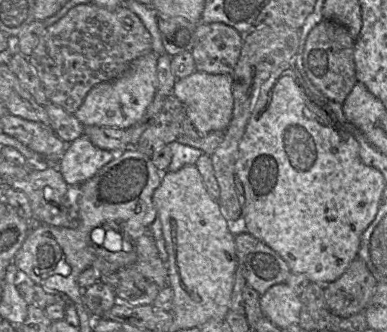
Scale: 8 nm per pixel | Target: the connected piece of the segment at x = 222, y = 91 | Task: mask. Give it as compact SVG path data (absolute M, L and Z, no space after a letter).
M196 70L190 76L177 79L173 94L185 106L187 115L195 129L202 135L213 131L225 131L233 117L233 75L232 74L208 74Z

